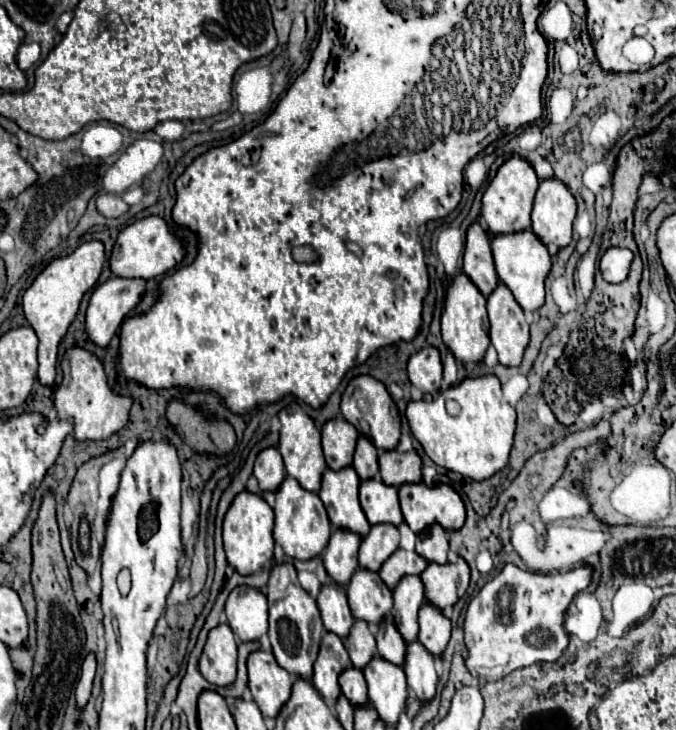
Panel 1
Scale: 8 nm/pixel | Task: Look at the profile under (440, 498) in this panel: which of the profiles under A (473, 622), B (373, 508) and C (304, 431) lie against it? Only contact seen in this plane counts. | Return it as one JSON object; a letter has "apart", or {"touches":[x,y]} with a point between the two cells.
{"A":"apart","B":{"touches":[399,505]},"C":"apart"}

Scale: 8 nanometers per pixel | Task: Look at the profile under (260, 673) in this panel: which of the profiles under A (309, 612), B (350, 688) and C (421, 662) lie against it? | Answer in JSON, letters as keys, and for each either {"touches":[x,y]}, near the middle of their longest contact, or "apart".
{"A":{"touches":[281,666]},"B":"apart","C":"apart"}

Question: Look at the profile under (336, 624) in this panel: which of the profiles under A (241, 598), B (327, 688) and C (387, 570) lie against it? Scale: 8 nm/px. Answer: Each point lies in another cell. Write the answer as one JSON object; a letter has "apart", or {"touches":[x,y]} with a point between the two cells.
{"A":"apart","B":{"touches":[334,632]},"C":"apart"}

